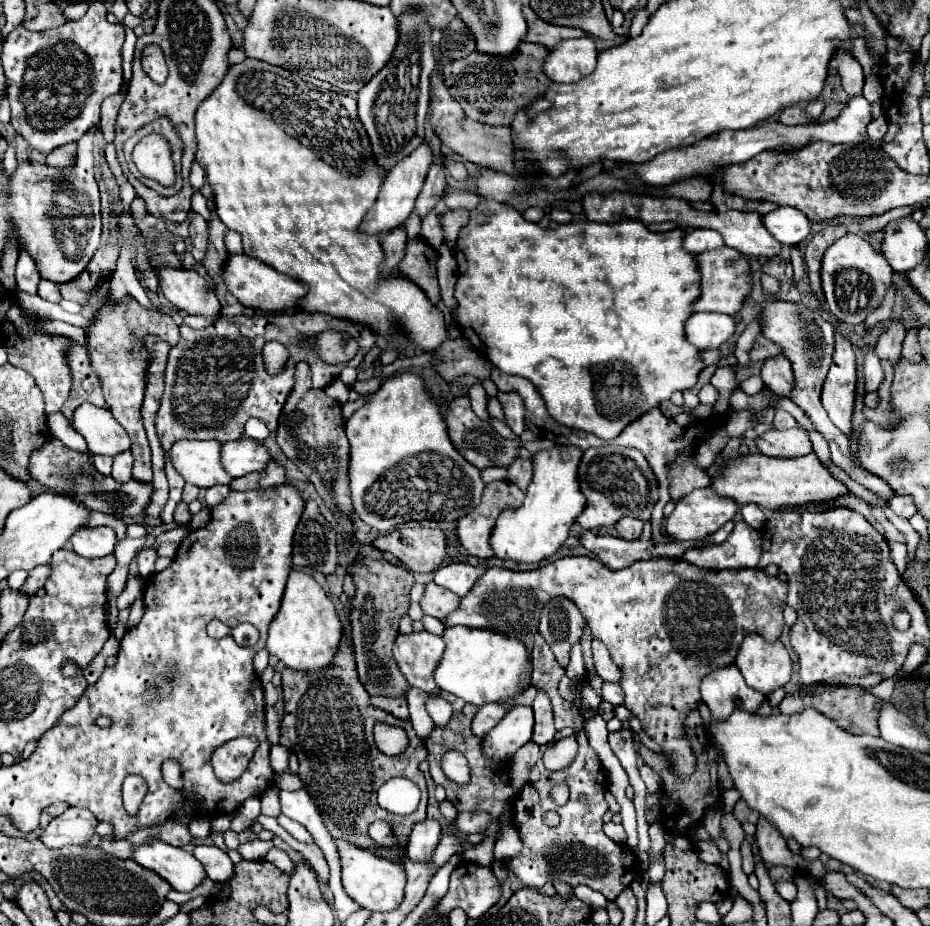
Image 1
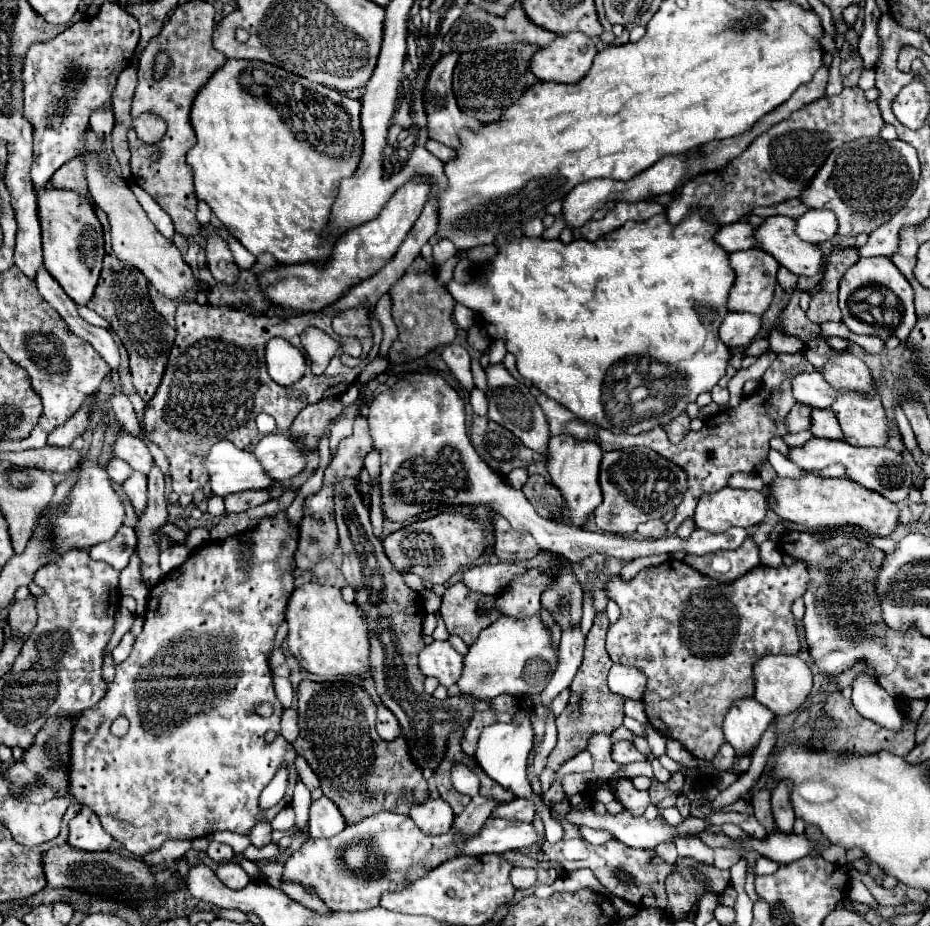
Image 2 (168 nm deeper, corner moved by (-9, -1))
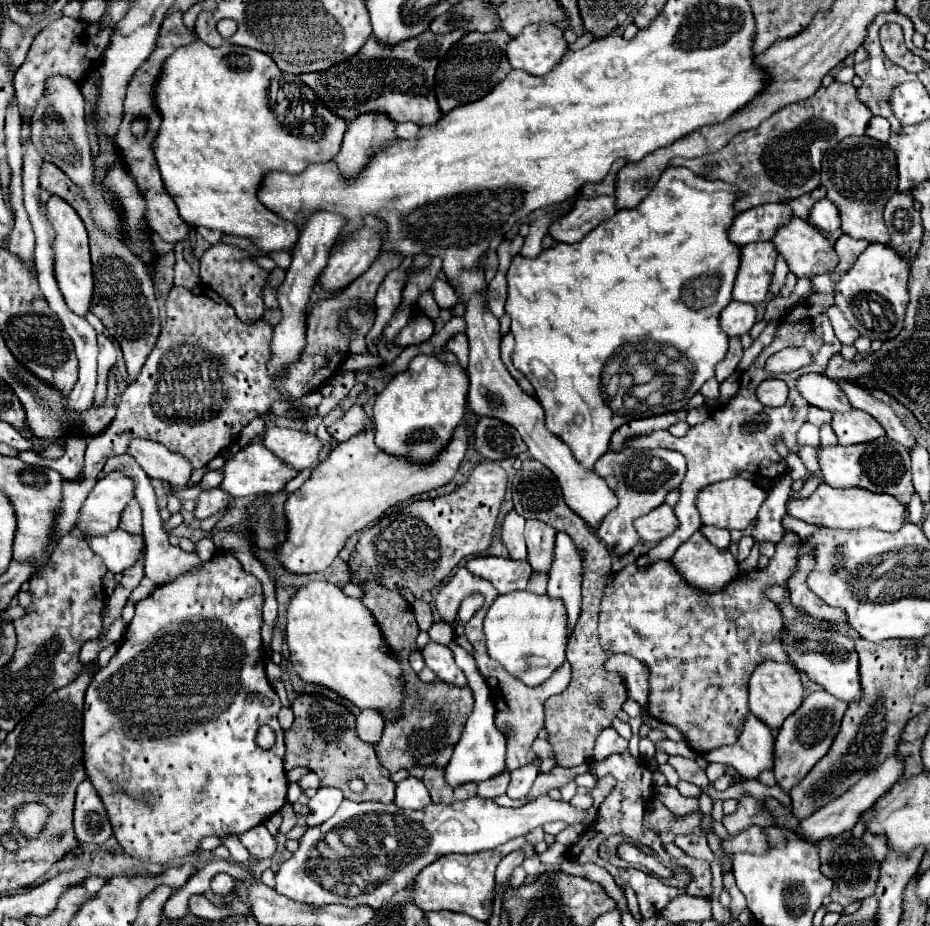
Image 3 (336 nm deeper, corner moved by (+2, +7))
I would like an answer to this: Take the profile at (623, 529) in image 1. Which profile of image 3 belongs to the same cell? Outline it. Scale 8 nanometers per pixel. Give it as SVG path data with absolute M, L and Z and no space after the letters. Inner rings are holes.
M662 504L654 508L650 514L646 514L644 518L638 518L634 526L642 536L642 540L660 542L662 538L670 536L678 528L678 518L668 504Z

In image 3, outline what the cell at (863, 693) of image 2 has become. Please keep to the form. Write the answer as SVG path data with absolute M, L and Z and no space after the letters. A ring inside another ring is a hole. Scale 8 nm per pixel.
M800 614L782 630L780 640L784 644L784 652L788 654L788 662L794 664L798 672L806 674L810 682L822 686L826 692L846 702L856 700L860 696L860 672L858 672L858 654L854 650L854 640L826 624L820 626L806 620L812 618Z

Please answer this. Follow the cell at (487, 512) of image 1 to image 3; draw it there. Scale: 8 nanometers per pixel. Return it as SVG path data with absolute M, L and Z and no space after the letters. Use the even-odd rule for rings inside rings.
M510 512L504 520L502 542L510 552L512 560L526 560L526 542L524 542L524 518L518 512Z

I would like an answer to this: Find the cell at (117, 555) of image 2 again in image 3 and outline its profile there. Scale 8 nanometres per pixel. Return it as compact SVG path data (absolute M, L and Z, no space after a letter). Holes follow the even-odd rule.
M114 530L106 536L96 536L88 540L90 548L104 560L110 572L122 574L132 568L144 554L146 544L142 536L126 534L124 530Z

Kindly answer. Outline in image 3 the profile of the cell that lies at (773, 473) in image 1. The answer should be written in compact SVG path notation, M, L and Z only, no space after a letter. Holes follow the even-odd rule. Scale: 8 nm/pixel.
M820 484L810 498L790 500L788 514L808 524L824 528L876 528L884 532L896 532L906 522L906 506L902 506L896 498L858 488L838 490L828 484Z

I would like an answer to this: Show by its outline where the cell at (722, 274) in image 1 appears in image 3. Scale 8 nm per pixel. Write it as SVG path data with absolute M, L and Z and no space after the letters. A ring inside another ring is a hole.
M754 242L742 248L742 264L736 276L734 300L760 304L764 302L776 264L776 248L772 242Z

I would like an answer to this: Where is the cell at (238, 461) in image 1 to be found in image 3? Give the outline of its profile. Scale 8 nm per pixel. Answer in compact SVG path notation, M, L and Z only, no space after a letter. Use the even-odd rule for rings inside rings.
M268 428L264 434L264 446L278 454L278 458L304 470L318 462L322 440L318 440L316 434L308 434L304 430Z

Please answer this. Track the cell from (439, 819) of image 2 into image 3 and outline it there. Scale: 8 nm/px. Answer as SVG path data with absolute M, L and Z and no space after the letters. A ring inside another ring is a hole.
M408 776L396 784L396 798L394 804L398 808L412 808L412 810L422 810L422 806L430 804L430 794L422 780Z

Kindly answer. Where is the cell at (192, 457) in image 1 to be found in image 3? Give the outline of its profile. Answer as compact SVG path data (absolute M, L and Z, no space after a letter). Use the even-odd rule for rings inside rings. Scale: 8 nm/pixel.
M254 442L246 448L242 448L234 458L226 460L224 464L224 482L222 490L226 490L232 496L272 496L276 492L282 492L284 486L298 476L298 470L286 462L282 462L278 456L270 454L268 448Z

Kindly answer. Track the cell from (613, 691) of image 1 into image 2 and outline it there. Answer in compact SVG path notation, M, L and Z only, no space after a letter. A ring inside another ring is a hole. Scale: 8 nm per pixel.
M627 698L627 700L625 700L625 714L627 714L627 716L631 716L631 718L635 718L635 720L637 720L637 722L641 722L641 724L645 724L645 722L647 722L643 702L637 702L637 700Z

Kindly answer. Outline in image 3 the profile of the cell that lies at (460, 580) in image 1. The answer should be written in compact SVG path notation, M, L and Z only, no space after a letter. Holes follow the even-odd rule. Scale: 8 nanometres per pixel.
M494 556L472 558L468 560L466 568L472 574L490 580L500 594L524 590L532 574L532 566L526 560L512 560L502 556L500 558L494 558Z

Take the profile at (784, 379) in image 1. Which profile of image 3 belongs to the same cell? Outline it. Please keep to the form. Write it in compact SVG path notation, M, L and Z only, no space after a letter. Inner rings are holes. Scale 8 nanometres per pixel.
M806 374L798 380L800 394L816 408L830 412L848 412L852 410L846 394L838 386L838 382L820 374Z

